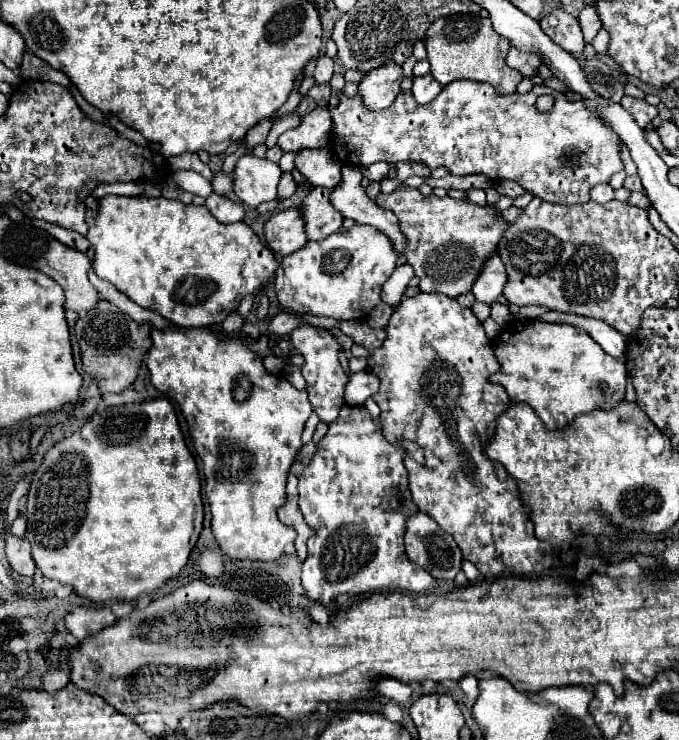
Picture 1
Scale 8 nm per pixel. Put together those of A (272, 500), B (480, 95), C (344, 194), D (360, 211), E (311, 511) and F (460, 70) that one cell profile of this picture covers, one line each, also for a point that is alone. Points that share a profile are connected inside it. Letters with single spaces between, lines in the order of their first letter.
A
B
C D
E
F

